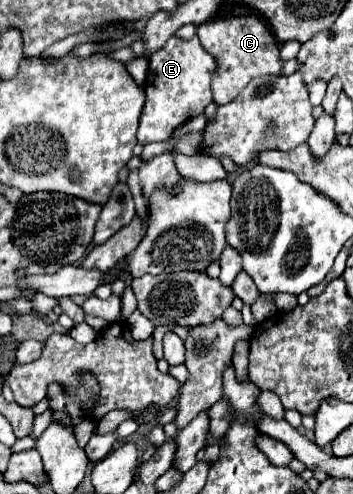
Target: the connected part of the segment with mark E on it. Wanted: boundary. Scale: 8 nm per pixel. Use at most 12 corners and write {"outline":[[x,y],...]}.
{"outline":[[197,36],[149,58],[139,144],[167,140],[213,102]]}

